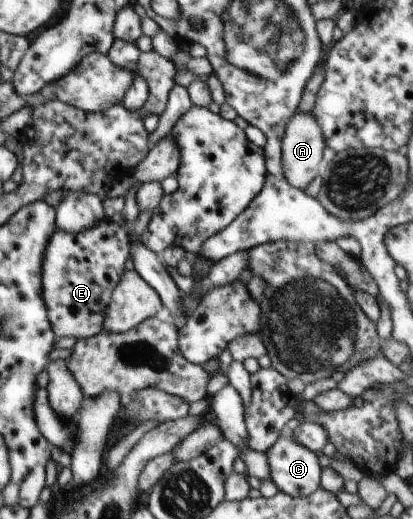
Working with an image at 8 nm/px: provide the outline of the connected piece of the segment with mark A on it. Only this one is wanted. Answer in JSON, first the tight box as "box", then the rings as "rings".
{"box":[281,112,325,190],"rings":[[[297,112],[289,119],[281,143],[281,165],[287,183],[295,189],[305,190],[316,175],[322,172],[323,151],[325,151],[325,139],[319,123],[315,121],[312,113]]]}

